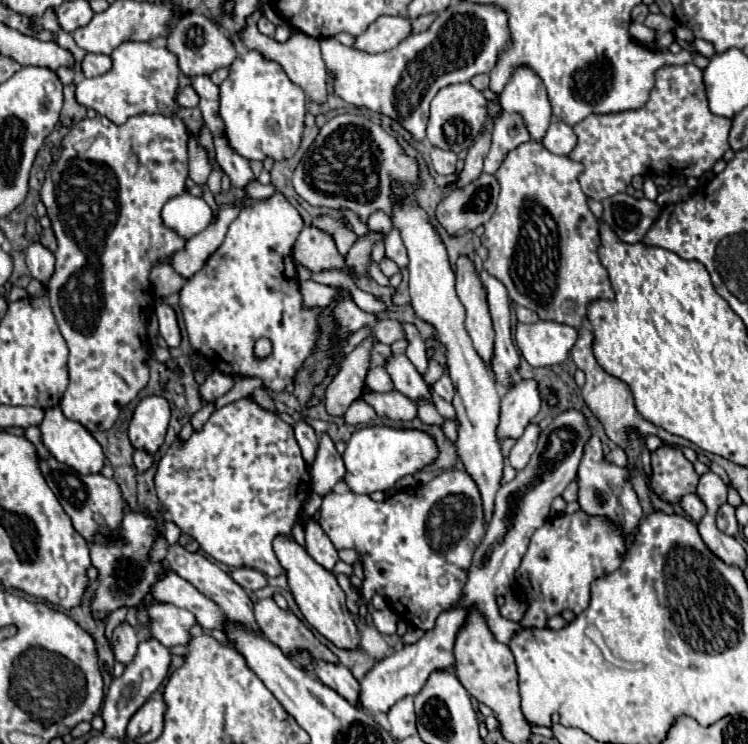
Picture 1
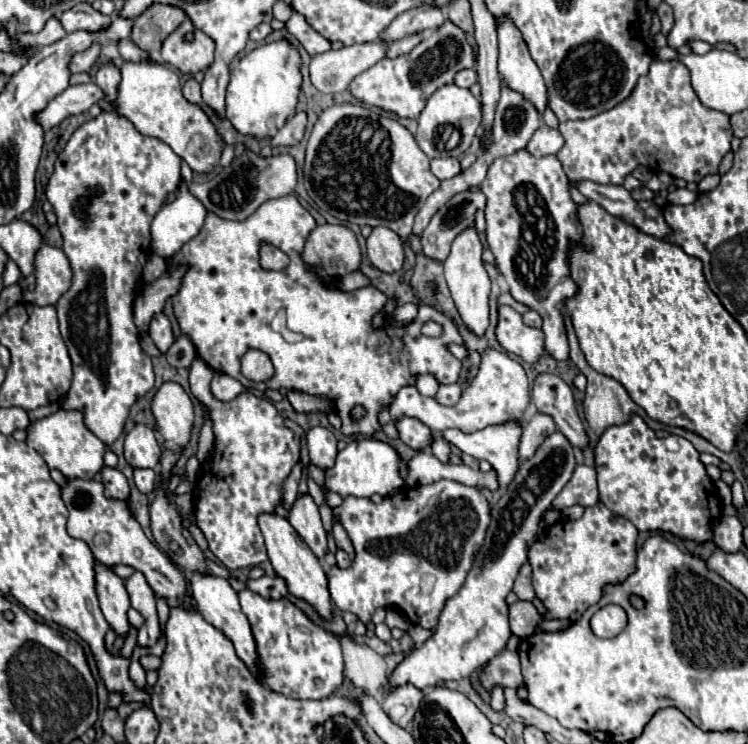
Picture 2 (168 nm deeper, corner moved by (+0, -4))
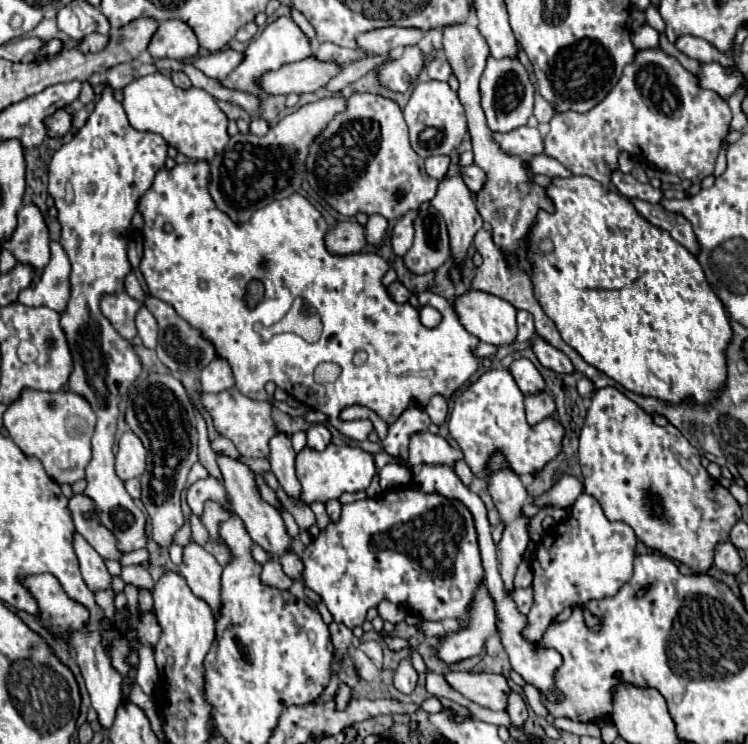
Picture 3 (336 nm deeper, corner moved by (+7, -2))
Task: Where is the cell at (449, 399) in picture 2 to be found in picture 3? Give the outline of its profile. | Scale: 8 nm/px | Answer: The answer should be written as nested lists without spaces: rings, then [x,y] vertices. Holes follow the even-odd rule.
[[[433,396],[433,398],[429,400],[429,404],[425,406],[425,412],[429,414],[431,422],[437,424],[437,426],[441,426],[441,424],[445,422],[447,410],[449,410],[449,402],[447,402],[443,396]]]

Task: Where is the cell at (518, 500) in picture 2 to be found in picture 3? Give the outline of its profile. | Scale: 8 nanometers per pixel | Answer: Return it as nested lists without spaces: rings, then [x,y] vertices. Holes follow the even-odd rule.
[[[481,584],[469,608],[469,618],[465,622],[465,628],[443,634],[443,642],[439,646],[439,658],[445,660],[447,664],[453,664],[463,658],[477,656],[493,632],[495,632],[493,600],[485,584]]]

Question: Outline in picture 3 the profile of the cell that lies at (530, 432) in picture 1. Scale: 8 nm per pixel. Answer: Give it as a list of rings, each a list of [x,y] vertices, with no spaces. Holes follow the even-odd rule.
[[[549,392],[529,394],[525,396],[525,410],[527,410],[527,422],[537,424],[543,418],[555,414],[555,400]]]

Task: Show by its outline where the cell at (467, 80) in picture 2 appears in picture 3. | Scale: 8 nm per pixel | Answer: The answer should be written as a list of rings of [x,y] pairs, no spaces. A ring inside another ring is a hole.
[[[441,52],[425,66],[425,72],[429,74],[429,78],[433,78],[433,80],[443,80],[443,82],[447,82],[447,78],[453,74],[453,72],[451,72],[451,66],[447,64],[447,60],[445,60],[445,56],[443,56]]]

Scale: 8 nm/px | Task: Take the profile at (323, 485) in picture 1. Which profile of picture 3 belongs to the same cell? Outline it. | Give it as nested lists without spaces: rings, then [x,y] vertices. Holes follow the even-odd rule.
[[[313,424],[307,430],[307,446],[315,450],[325,450],[325,446],[331,442],[331,432],[327,430],[325,424]]]

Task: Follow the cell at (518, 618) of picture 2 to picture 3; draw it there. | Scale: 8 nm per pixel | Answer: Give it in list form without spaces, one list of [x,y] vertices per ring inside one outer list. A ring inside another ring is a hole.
[[[533,586],[515,590],[515,592],[513,592],[513,600],[515,600],[519,612],[529,614],[529,610],[531,610],[531,606],[533,606]]]

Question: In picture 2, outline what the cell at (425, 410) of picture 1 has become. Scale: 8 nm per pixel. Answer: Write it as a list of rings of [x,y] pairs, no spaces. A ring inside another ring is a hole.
[[[434,432],[434,438],[432,438],[432,452],[434,456],[440,460],[440,462],[448,462],[448,456],[450,456],[450,444],[442,438],[440,432]]]

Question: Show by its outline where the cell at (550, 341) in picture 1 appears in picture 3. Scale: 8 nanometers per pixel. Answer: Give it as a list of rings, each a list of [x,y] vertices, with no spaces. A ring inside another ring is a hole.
[[[469,290],[453,300],[453,310],[457,318],[461,318],[465,330],[481,342],[495,346],[515,342],[517,310],[507,300],[481,290]]]

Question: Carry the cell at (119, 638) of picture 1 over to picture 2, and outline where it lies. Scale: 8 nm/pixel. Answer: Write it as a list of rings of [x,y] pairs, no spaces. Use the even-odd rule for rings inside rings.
[[[96,562],[96,592],[98,592],[102,614],[110,624],[110,628],[116,632],[116,636],[128,638],[130,598],[124,588],[124,580],[98,562]]]

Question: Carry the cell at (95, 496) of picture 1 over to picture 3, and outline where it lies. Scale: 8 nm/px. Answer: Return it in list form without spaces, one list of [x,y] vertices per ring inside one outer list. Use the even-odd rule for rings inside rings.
[[[83,494],[73,496],[69,502],[71,502],[71,510],[73,510],[75,530],[95,548],[95,552],[99,556],[119,560],[121,552],[117,550],[117,538],[113,532],[109,532],[107,528],[101,526],[99,518],[93,514],[93,502]]]

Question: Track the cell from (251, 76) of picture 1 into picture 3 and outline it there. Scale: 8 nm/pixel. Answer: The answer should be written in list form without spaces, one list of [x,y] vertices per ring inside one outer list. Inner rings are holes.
[[[281,16],[277,18],[275,22],[267,24],[265,30],[259,34],[259,38],[255,38],[249,48],[245,50],[245,60],[225,78],[221,80],[223,86],[227,88],[237,88],[237,90],[243,90],[243,92],[251,92],[251,94],[259,94],[259,96],[265,96],[259,86],[257,86],[257,78],[267,72],[267,70],[277,70],[281,68],[283,64],[289,64],[289,62],[299,62],[299,60],[305,60],[307,56],[311,54],[311,44],[309,44],[309,38],[301,32],[301,28],[293,22],[291,16]]]

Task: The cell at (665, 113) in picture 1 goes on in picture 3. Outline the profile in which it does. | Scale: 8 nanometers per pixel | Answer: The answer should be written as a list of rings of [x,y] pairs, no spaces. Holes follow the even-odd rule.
[[[661,48],[637,50],[633,62],[625,66],[623,76],[617,86],[589,112],[563,112],[549,122],[549,132],[545,136],[545,154],[559,160],[573,174],[591,176],[601,184],[609,184],[609,176],[617,170],[619,152],[629,152],[633,158],[655,164],[657,168],[679,176],[681,180],[691,180],[701,184],[705,176],[713,174],[713,164],[721,148],[721,140],[727,136],[731,124],[731,110],[719,94],[699,86],[695,74],[687,72],[675,56],[665,54]]]

